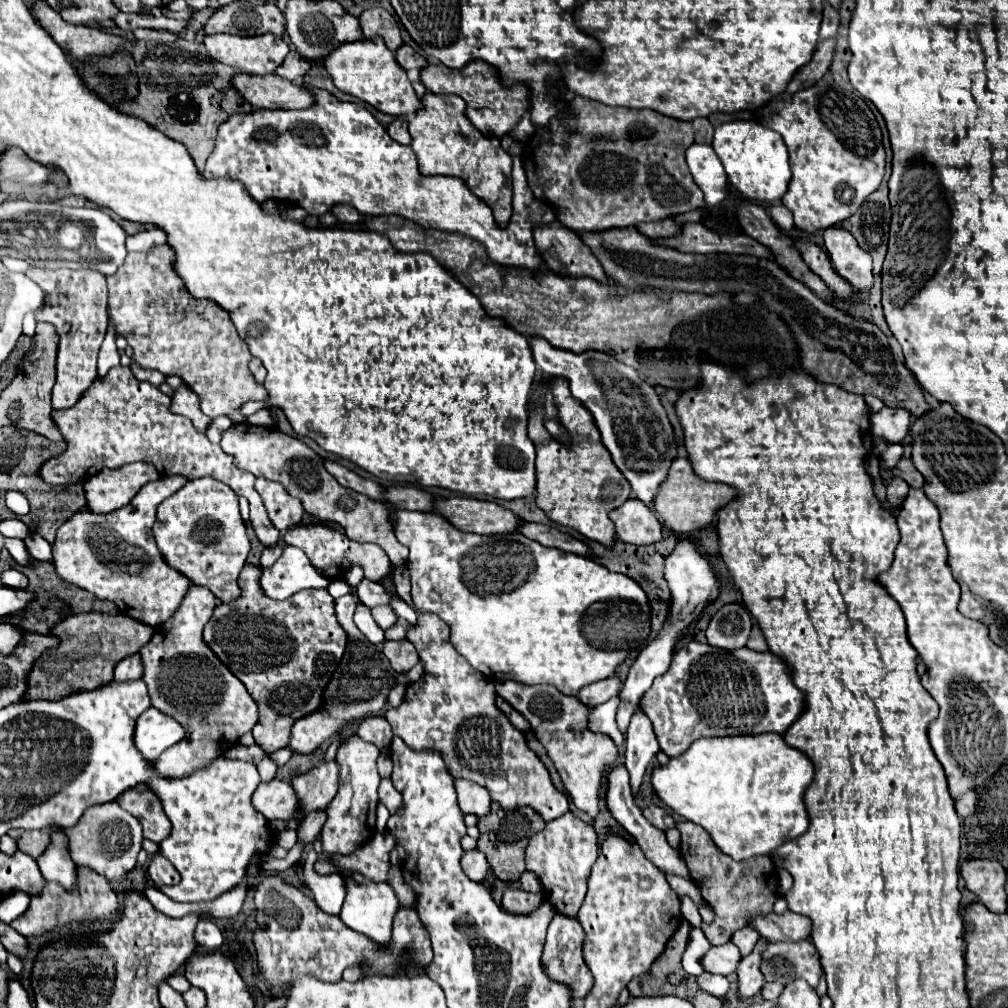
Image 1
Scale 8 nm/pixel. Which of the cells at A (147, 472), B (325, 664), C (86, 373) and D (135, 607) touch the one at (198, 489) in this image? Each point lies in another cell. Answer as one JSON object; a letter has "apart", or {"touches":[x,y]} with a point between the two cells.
{"A":"apart","B":{"touches":[237,585]},"C":"apart","D":{"touches":[157,544]}}

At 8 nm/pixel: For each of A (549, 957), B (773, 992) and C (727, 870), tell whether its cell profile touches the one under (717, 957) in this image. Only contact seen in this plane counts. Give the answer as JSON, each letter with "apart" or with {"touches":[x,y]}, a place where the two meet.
{"A":"apart","B":"apart","C":{"touches":[726,943]}}

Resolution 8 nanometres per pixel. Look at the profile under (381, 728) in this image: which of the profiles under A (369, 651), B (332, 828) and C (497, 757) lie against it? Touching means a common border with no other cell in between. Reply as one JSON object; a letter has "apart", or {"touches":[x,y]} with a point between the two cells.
{"A":{"touches":[368,716]},"B":{"touches":[370,742]},"C":{"touches":[389,725]}}

